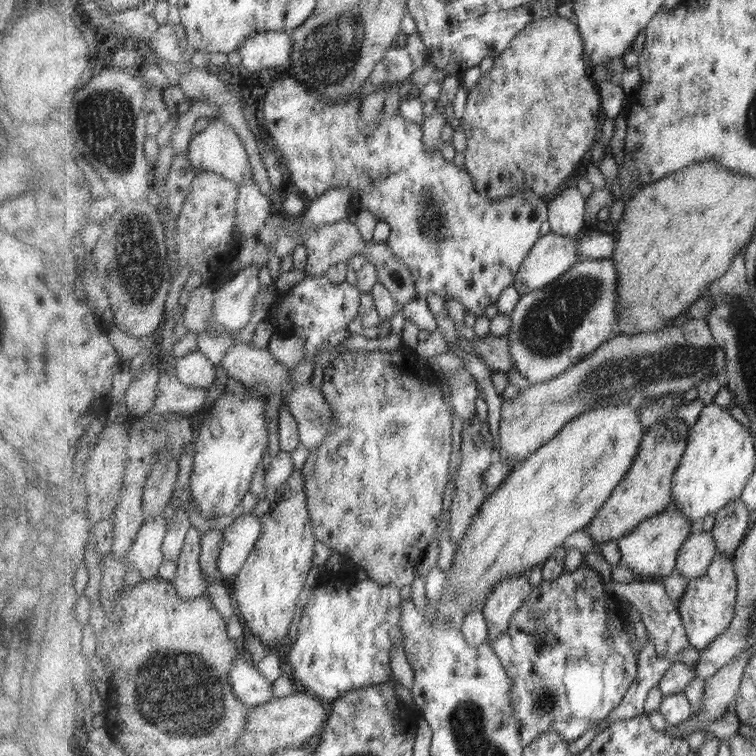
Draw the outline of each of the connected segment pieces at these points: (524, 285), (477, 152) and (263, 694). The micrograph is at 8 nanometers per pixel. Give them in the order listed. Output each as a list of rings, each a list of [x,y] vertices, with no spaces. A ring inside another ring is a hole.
[[[551,231],[547,235],[541,235],[538,242],[531,249],[522,270],[515,278],[514,286],[519,291],[519,295],[523,297],[529,292],[547,287],[561,276],[566,275],[575,264],[579,264],[581,262],[580,254],[577,252],[579,241],[580,234],[578,236],[561,236]]]
[[[555,14],[543,18],[535,19],[531,24],[527,25],[512,41],[511,46],[506,48],[496,59],[492,70],[482,74],[477,86],[468,94],[466,102],[465,114],[460,119],[462,130],[464,130],[467,138],[467,147],[464,151],[464,164],[470,172],[471,178],[474,180],[475,188],[482,194],[496,198],[496,200],[505,200],[516,190],[520,188],[531,188],[542,196],[545,200],[555,200],[564,188],[561,188],[575,172],[581,170],[581,164],[584,164],[583,158],[589,156],[592,150],[591,146],[595,144],[595,138],[599,134],[599,116],[601,116],[601,95],[598,90],[597,82],[589,78],[587,74],[587,62],[583,58],[583,37],[579,30],[578,24],[571,22],[571,16],[561,17],[561,14]]]
[[[244,653],[231,667],[230,683],[234,685],[235,696],[248,707],[258,707],[277,699],[273,682],[269,682]]]

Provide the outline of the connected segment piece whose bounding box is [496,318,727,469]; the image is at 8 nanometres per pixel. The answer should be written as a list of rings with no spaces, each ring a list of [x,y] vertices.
[[[691,319],[681,326],[668,325],[666,328],[663,328],[659,331],[642,333],[639,335],[617,335],[609,342],[603,344],[601,347],[597,347],[597,350],[594,350],[591,355],[587,355],[584,359],[581,359],[576,365],[573,365],[571,368],[563,372],[559,377],[555,377],[553,380],[545,381],[544,383],[537,383],[534,385],[529,384],[529,386],[521,391],[513,399],[505,399],[505,396],[502,396],[502,393],[498,395],[501,397],[502,404],[502,419],[499,422],[499,432],[498,432],[498,451],[497,454],[500,457],[500,460],[508,462],[513,469],[519,466],[525,459],[529,458],[531,454],[535,451],[538,451],[539,448],[545,446],[550,440],[553,440],[557,436],[566,424],[569,424],[573,419],[579,419],[579,416],[587,412],[591,412],[603,405],[619,405],[619,404],[631,404],[635,407],[639,407],[641,402],[643,402],[647,397],[662,397],[665,395],[670,395],[675,392],[684,393],[693,388],[697,387],[698,384],[703,382],[703,379],[706,379],[708,376],[718,376],[721,378],[721,381],[726,384],[726,352],[717,344],[716,339],[714,338],[712,331],[710,330],[710,325],[707,322],[707,319]]]

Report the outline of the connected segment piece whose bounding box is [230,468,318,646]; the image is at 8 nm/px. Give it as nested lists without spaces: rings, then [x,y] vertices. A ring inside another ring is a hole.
[[[295,468],[289,480],[276,489],[274,504],[261,517],[264,526],[261,538],[255,545],[254,552],[247,559],[242,571],[234,578],[233,588],[230,588],[238,603],[241,621],[250,627],[250,632],[259,637],[265,646],[275,646],[283,638],[288,640],[286,636],[289,636],[289,632],[291,632],[291,622],[293,622],[295,612],[297,612],[299,594],[306,587],[305,582],[307,582],[309,570],[313,568],[313,556],[315,556],[313,546],[315,546],[318,537],[314,532],[307,499],[306,477],[302,475],[299,469]]]

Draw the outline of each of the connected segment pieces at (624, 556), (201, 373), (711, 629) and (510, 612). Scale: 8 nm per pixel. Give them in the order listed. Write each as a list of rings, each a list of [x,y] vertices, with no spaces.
[[[671,504],[665,511],[644,520],[635,527],[632,533],[622,536],[618,540],[618,551],[621,556],[621,563],[626,565],[632,574],[639,574],[646,580],[660,580],[676,572],[678,567],[678,554],[683,544],[687,542],[691,534],[690,518],[687,518],[681,508]]]
[[[195,351],[177,357],[172,370],[183,384],[193,388],[209,389],[217,378],[219,367],[213,364],[206,354]]]
[[[734,556],[717,557],[705,576],[690,579],[685,594],[678,601],[678,609],[691,646],[703,650],[731,626],[737,598],[738,575],[734,569]]]
[[[529,571],[508,576],[488,594],[482,608],[484,620],[489,625],[487,642],[492,644],[496,636],[507,632],[515,612],[526,603],[534,587],[529,582],[528,575]]]

